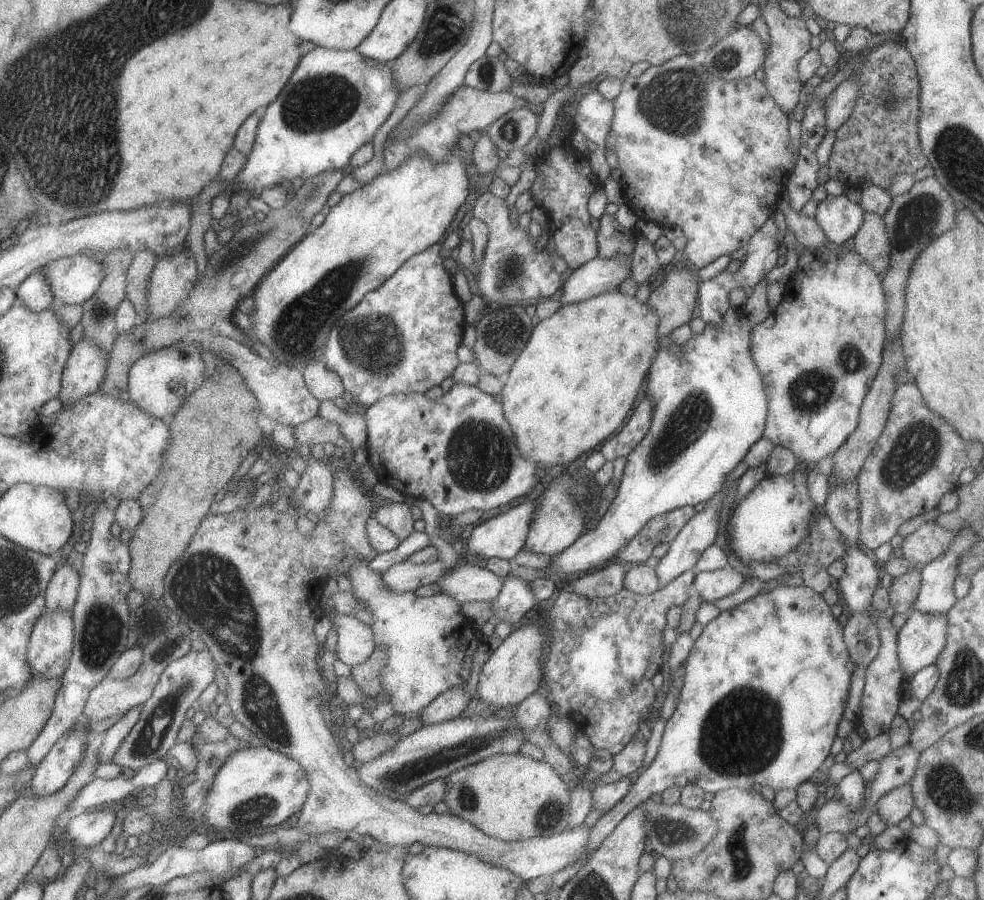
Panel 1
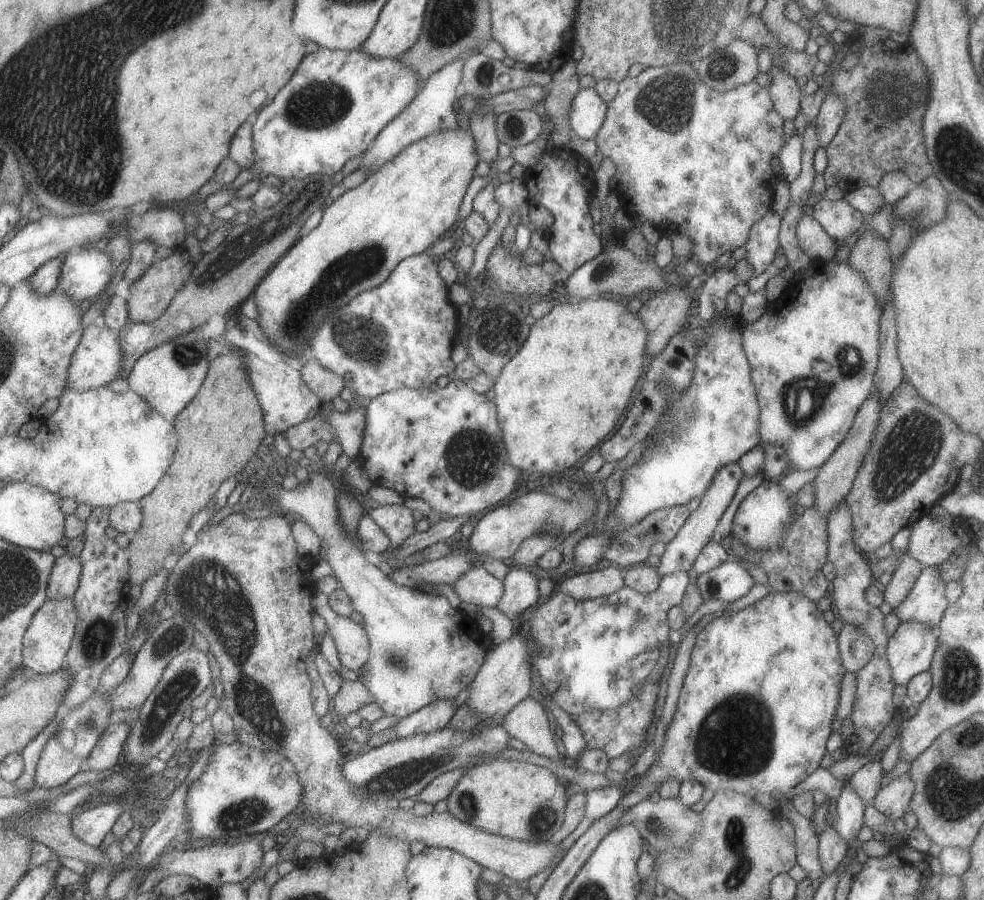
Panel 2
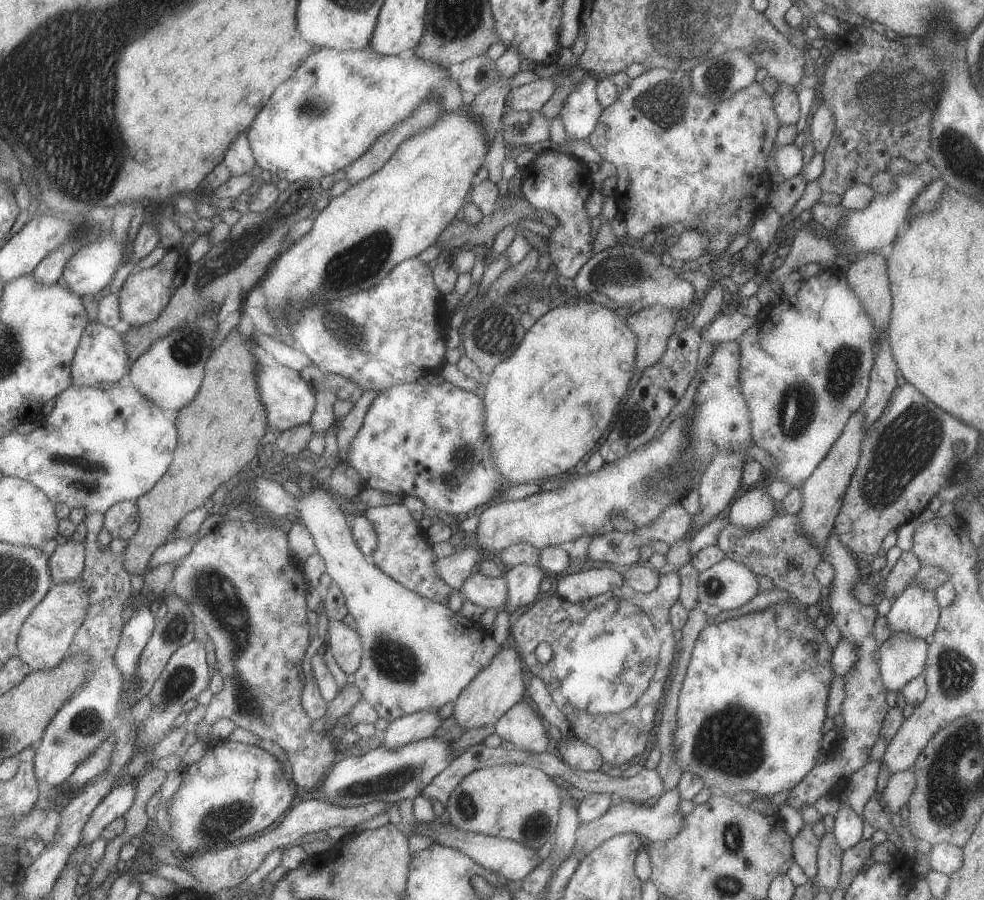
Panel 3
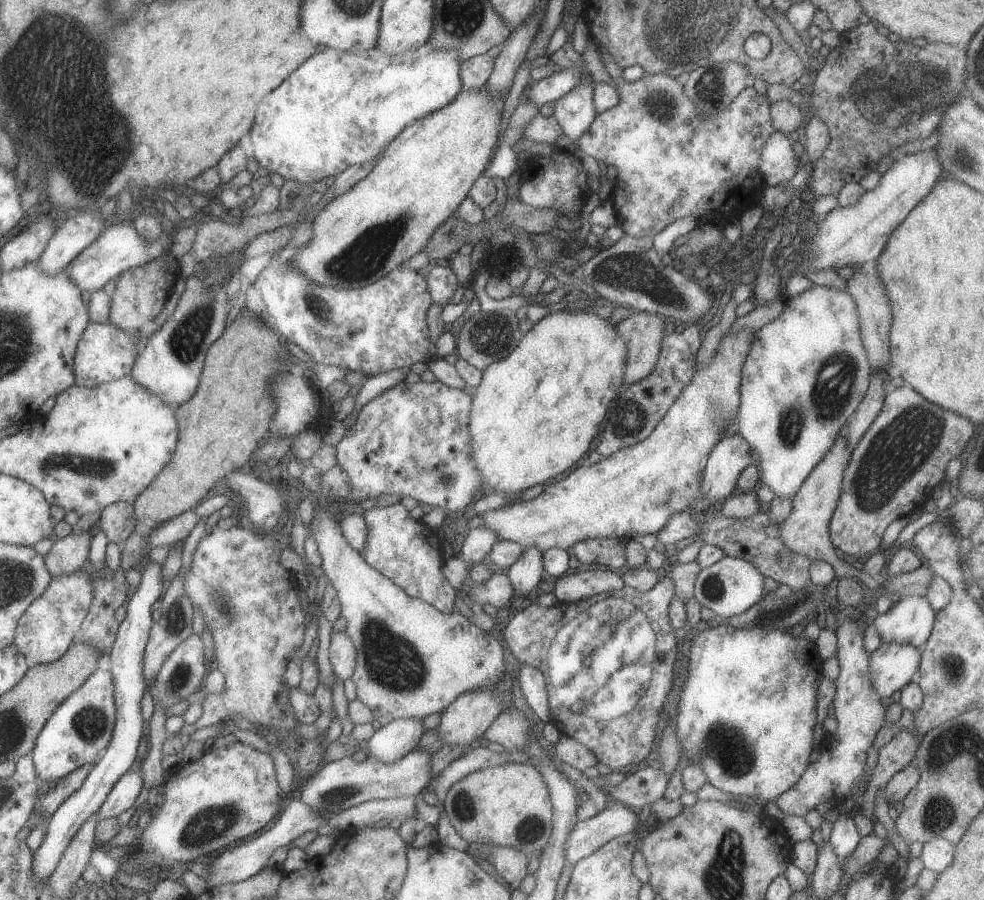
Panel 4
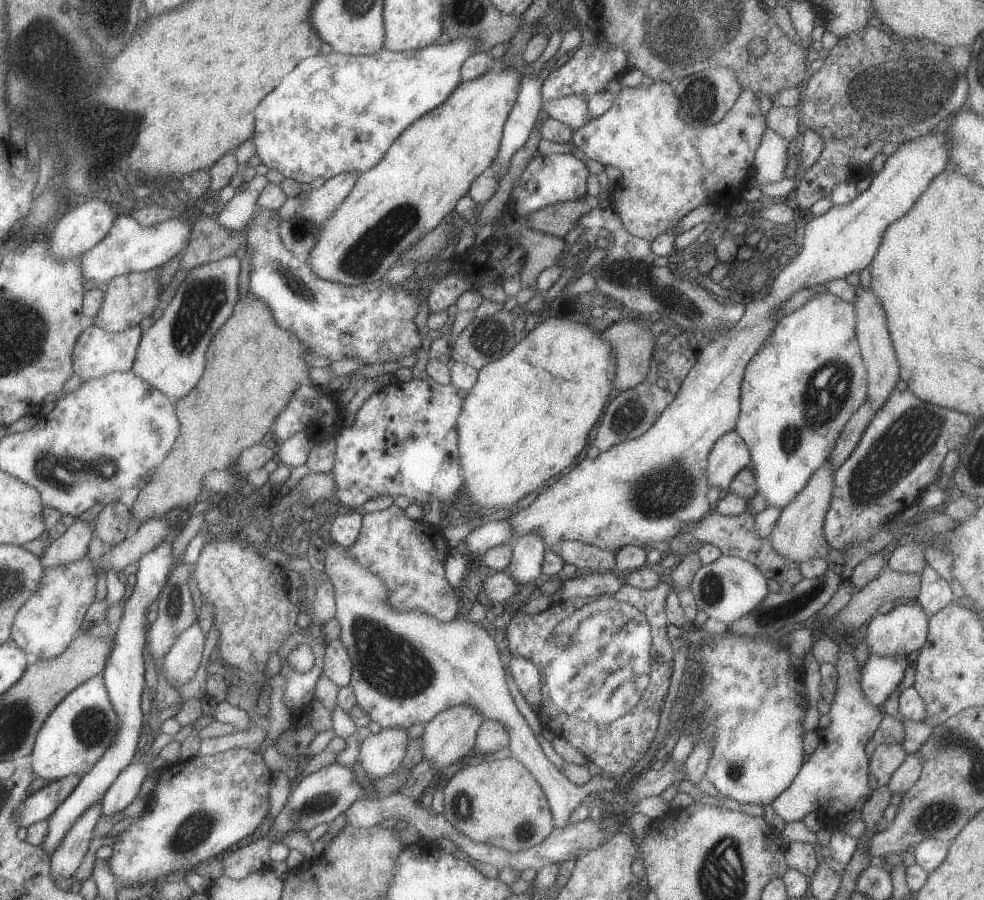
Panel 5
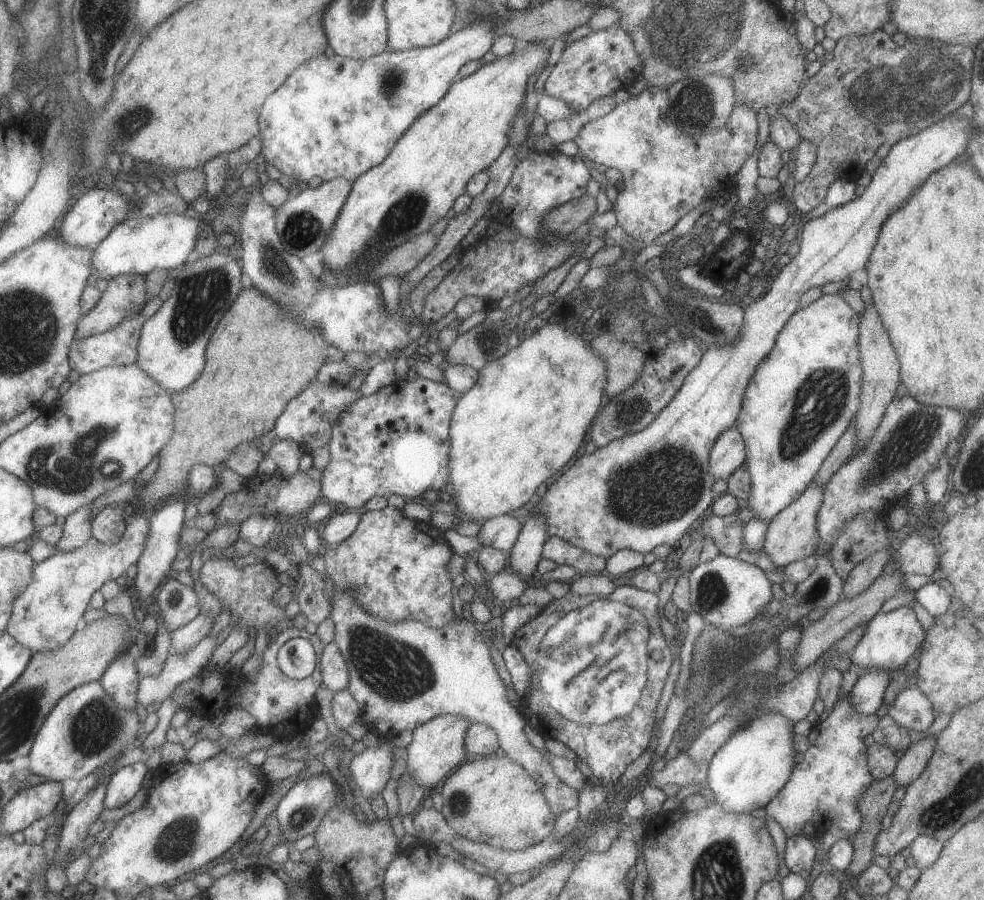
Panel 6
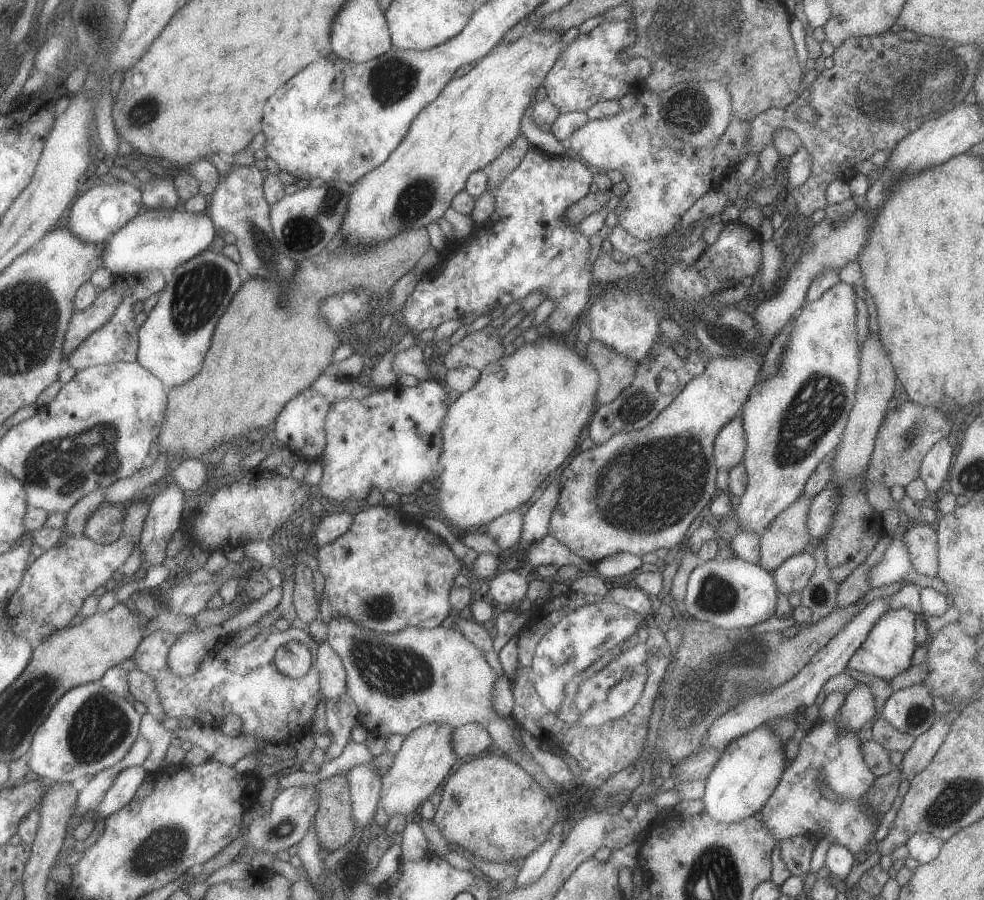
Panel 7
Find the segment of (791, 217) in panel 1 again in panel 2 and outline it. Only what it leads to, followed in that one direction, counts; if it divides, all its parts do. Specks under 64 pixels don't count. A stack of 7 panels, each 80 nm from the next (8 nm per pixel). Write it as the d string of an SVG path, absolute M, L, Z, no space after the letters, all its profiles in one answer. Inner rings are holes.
M804 215L796 225L800 248L810 260L830 260L835 258L840 244L822 228L813 216Z

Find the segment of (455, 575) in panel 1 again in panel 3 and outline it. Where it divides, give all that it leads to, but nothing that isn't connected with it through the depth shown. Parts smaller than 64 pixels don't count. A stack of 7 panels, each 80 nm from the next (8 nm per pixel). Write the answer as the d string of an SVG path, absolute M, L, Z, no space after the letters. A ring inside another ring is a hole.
M480 571L469 573L458 590L464 600L470 600L485 610L504 608L508 596L505 577L489 577Z

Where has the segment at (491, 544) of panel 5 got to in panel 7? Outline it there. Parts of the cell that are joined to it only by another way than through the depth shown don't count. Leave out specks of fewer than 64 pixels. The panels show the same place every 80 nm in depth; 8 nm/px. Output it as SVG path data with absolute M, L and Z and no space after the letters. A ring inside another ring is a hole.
M516 509L504 513L486 524L486 534L495 540L497 546L501 548L502 554L516 548L521 541L524 522L522 514L524 513L525 510Z

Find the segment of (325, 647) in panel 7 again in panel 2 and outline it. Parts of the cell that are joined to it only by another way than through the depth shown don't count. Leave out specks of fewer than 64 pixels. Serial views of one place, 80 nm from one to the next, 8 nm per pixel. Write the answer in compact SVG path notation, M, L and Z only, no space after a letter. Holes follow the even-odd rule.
M318 589L311 603L313 610L326 621L327 632L332 635L342 666L356 673L360 672L370 652L369 638L363 624L334 612L329 603L329 596Z

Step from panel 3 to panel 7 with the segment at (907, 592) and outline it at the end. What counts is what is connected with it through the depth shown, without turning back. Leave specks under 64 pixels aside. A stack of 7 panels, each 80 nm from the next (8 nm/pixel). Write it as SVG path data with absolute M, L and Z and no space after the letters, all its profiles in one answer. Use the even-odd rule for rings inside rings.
M907 608L888 609L875 623L870 630L868 638L862 643L862 646L856 650L847 666L878 676L889 682L894 675L900 674L911 667L910 660L916 650L916 615L914 611Z

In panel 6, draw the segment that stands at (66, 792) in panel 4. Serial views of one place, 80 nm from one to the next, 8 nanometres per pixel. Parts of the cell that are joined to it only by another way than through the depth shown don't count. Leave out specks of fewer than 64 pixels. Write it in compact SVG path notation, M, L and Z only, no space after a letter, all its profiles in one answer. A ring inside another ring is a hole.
M46 781L23 790L6 807L2 830L11 835L25 831L38 820L54 816L65 798L64 784L58 781Z

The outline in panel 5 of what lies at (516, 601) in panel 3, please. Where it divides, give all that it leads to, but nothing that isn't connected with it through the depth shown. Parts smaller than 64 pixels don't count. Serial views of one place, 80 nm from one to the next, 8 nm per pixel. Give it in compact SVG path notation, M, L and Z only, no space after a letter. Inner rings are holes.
M538 531L514 540L511 563L507 571L518 584L534 582L542 574L545 552L548 549Z

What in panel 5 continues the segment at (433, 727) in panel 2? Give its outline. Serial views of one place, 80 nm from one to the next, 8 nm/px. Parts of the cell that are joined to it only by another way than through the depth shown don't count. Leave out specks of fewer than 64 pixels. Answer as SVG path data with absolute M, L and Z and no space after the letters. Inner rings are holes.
M398 725L365 738L358 760L367 776L375 780L395 771L403 762L410 740L408 728Z

